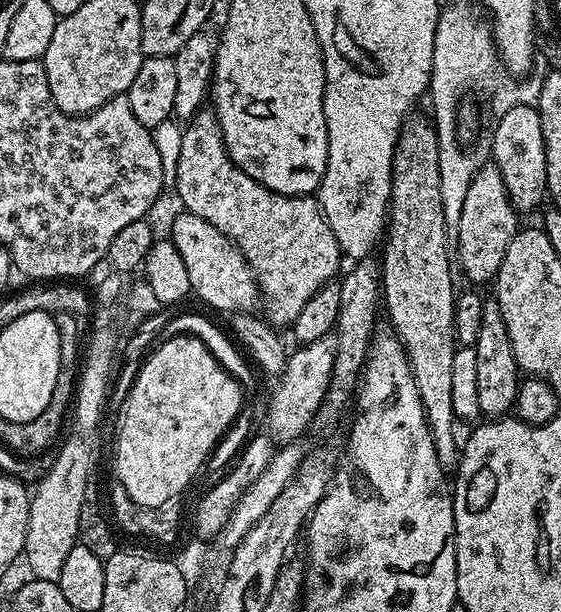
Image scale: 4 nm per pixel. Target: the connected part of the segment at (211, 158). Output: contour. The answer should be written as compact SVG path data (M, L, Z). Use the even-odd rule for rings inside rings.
M205 107L194 114L183 126L182 148L178 155L176 180L174 188L187 212L198 215L198 219L206 219L222 231L236 246L244 252L256 283L260 286L263 316L268 325L273 327L290 327L294 319L298 319L302 307L306 307L310 295L322 286L329 284L336 272L339 274L342 254L338 247L338 239L334 239L334 231L330 231L330 223L326 223L326 215L322 211L319 200L315 196L291 197L281 193L273 193L262 183L250 179L246 171L242 171L230 159L222 139L222 127L218 123L215 112Z

